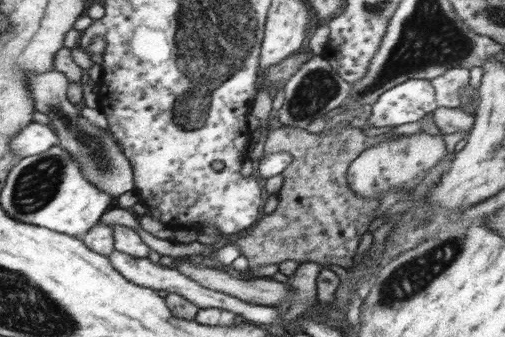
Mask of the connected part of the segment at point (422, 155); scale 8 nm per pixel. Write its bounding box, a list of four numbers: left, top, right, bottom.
[346,134,444,199]

